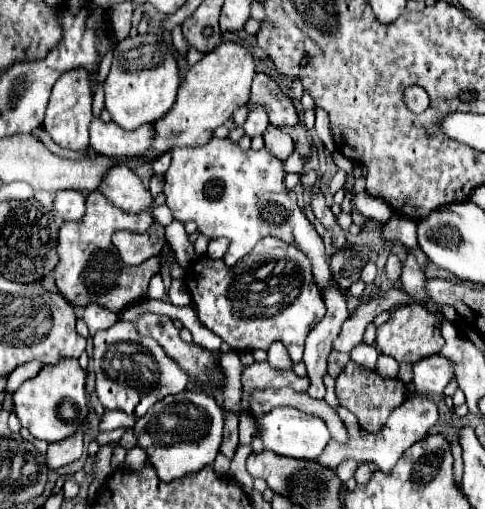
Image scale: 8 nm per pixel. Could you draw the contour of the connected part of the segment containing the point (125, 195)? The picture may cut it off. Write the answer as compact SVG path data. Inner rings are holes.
M126 164L108 170L106 178L100 184L100 192L126 212L148 212L152 220L160 226L168 226L174 220L166 204L154 206L152 194L142 186L140 178Z

